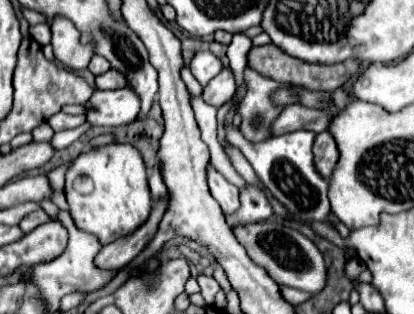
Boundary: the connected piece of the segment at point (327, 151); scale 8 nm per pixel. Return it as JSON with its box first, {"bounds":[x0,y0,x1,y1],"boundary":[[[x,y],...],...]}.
{"bounds":[312,132,338,178],"boundary":[[[328,132],[316,134],[312,152],[314,152],[314,164],[316,164],[316,170],[320,172],[320,176],[330,178],[330,174],[332,174],[336,162],[338,162],[338,150],[336,150],[334,138],[332,138]]]}

